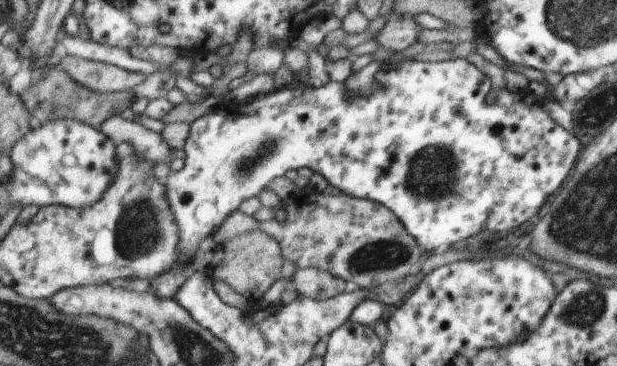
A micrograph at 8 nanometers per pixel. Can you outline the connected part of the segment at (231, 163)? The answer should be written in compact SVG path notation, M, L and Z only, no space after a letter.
M450 57L440 62L416 62L409 61L405 66L398 66L389 70L378 70L374 75L376 82L380 85L377 92L369 97L347 98L344 95L344 82L329 82L327 85L317 89L305 85L287 85L275 89L270 94L260 94L246 102L235 103L225 102L215 108L213 113L204 115L190 124L188 138L184 146L185 159L183 169L172 172L167 179L166 196L170 202L170 210L179 228L179 255L180 263L167 273L160 275L158 280L151 280L151 291L159 297L174 299L179 293L179 289L185 285L185 281L191 277L189 267L192 265L196 249L203 238L212 237L213 227L220 227L223 220L233 211L241 208L241 205L250 197L258 196L264 191L266 185L277 178L284 177L287 171L299 169L299 167L309 167L313 173L319 173L328 180L328 183L337 187L343 193L348 193L351 197L360 197L364 200L378 201L387 206L387 209L394 210L394 213L401 219L406 229L414 235L419 245L423 249L430 251L441 251L445 253L449 247L455 246L457 241L463 241L471 235L477 235L481 229L489 225L489 231L507 231L513 227L519 227L521 223L529 221L531 217L537 215L541 205L549 199L551 193L555 193L567 175L573 172L573 157L577 159L579 153L579 141L577 137L563 127L559 127L539 105L537 99L529 90L518 90L511 92L506 88L499 90L499 97L493 105L485 105L485 95L491 91L491 80L484 74L478 66L474 66L469 60L464 58Z

